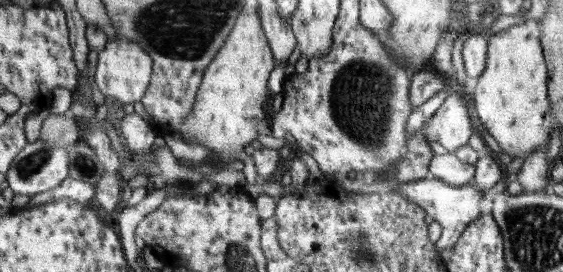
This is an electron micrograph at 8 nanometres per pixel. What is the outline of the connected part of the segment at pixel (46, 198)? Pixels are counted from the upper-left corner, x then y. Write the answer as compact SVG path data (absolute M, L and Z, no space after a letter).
M68 176L58 187L32 196L28 207L39 206L62 198L70 198L86 203L95 195L95 184L75 180Z

